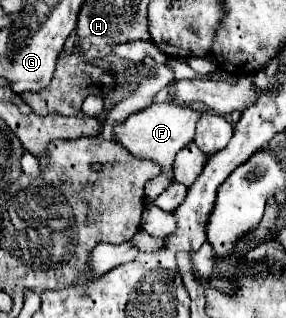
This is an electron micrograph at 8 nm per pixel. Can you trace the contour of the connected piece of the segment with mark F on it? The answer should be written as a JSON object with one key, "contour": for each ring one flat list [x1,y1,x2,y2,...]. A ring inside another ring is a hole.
{"contour":[[160,103,160,105,150,105,146,109,132,113,122,125,118,125,114,129,116,141,122,143,124,147,128,147,128,151,132,151,132,155,138,155,140,159,150,159,150,161,162,163,162,175,148,181,145,185,147,204,152,203,174,181,174,157,188,143,192,143,200,115,202,115,202,111,192,109,192,107,174,105,174,103]]}

